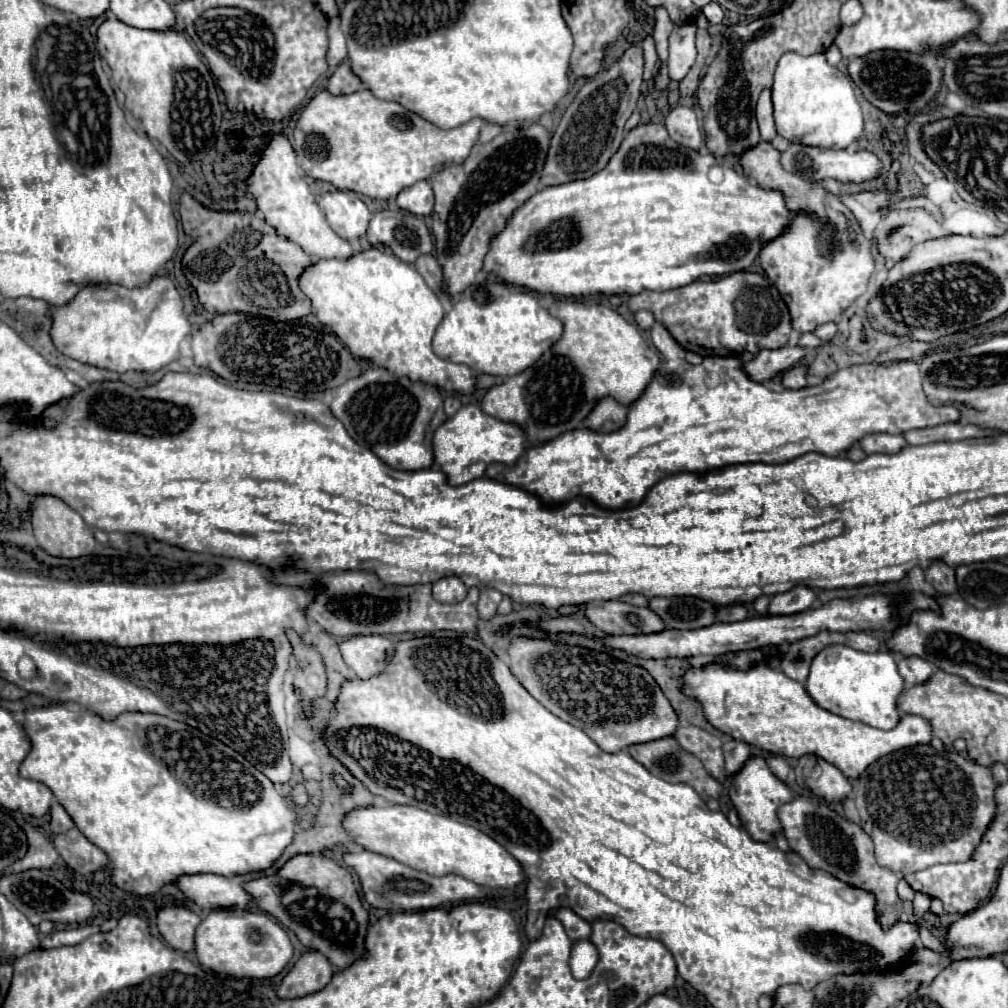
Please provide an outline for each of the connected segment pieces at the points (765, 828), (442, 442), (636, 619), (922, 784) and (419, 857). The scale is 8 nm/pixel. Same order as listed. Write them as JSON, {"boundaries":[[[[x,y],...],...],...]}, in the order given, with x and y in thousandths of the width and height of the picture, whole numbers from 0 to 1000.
{"boundaries":[[[[744,751],[740,759],[730,769],[724,771],[724,793],[732,805],[738,822],[746,826],[748,834],[766,834],[768,828],[776,826],[772,803],[774,799],[786,795],[788,791],[790,791],[788,785],[764,765],[756,751]]],[[[460,402],[450,414],[431,428],[429,445],[431,459],[444,473],[444,481],[460,481],[460,477],[480,473],[482,463],[488,459],[508,461],[522,445],[522,430],[514,422],[500,420],[478,410],[472,402]]],[[[617,596],[581,598],[581,614],[601,626],[603,630],[629,630],[629,628],[651,628],[659,624],[659,618],[643,602],[629,602]]],[[[907,739],[907,741],[899,741],[899,743],[893,743],[893,745],[887,745],[883,749],[877,749],[873,751],[869,757],[861,759],[861,763],[853,769],[851,773],[851,785],[849,785],[849,803],[853,807],[853,813],[855,813],[855,822],[865,830],[867,834],[867,840],[869,840],[869,854],[875,858],[875,860],[881,860],[889,866],[909,866],[909,864],[915,864],[915,862],[921,862],[923,858],[929,858],[929,856],[944,856],[944,854],[960,854],[964,852],[964,846],[968,844],[968,840],[972,838],[976,826],[980,824],[982,816],[986,814],[988,811],[988,793],[986,793],[986,787],[990,783],[990,777],[986,775],[984,771],[984,763],[982,761],[974,761],[970,757],[966,757],[964,753],[960,753],[958,749],[950,747],[950,745],[942,745],[942,743],[937,743],[937,745],[929,745],[925,739]]],[[[407,799],[353,803],[341,813],[349,832],[365,844],[393,852],[427,868],[456,868],[486,882],[508,882],[522,872],[518,858],[476,822]]]]}

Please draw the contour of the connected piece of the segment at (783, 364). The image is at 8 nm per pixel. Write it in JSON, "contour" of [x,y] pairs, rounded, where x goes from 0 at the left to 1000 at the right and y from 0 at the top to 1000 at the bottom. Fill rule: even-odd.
{"contour":[[[790,342],[790,344],[774,344],[774,346],[758,346],[754,348],[738,366],[748,378],[762,378],[768,372],[788,364],[796,354],[800,346]]]}

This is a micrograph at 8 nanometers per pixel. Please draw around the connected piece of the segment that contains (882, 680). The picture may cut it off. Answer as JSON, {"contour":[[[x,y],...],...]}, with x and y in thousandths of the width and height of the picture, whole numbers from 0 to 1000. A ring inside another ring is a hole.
{"contour":[[[839,640],[817,642],[806,656],[800,686],[815,703],[869,723],[887,723],[895,713],[891,691],[897,686],[897,674],[891,668],[887,650],[881,646],[857,648]]]}

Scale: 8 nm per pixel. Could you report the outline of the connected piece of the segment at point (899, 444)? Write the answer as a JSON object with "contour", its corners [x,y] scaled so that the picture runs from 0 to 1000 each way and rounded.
{"contour":[[[867,430],[861,432],[853,438],[853,443],[857,445],[859,451],[865,449],[879,449],[879,451],[887,451],[893,449],[899,443],[899,438],[895,432],[881,432],[881,430]]]}

